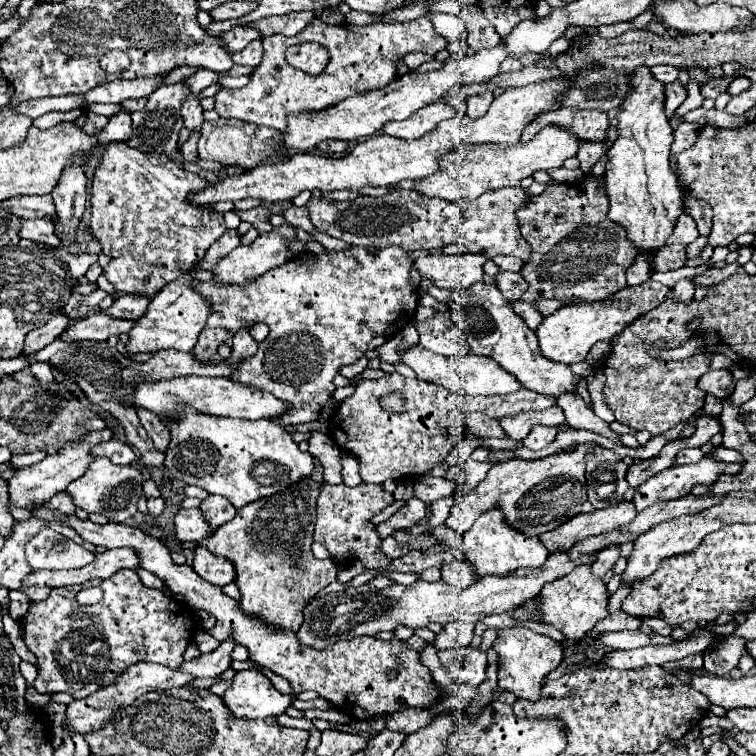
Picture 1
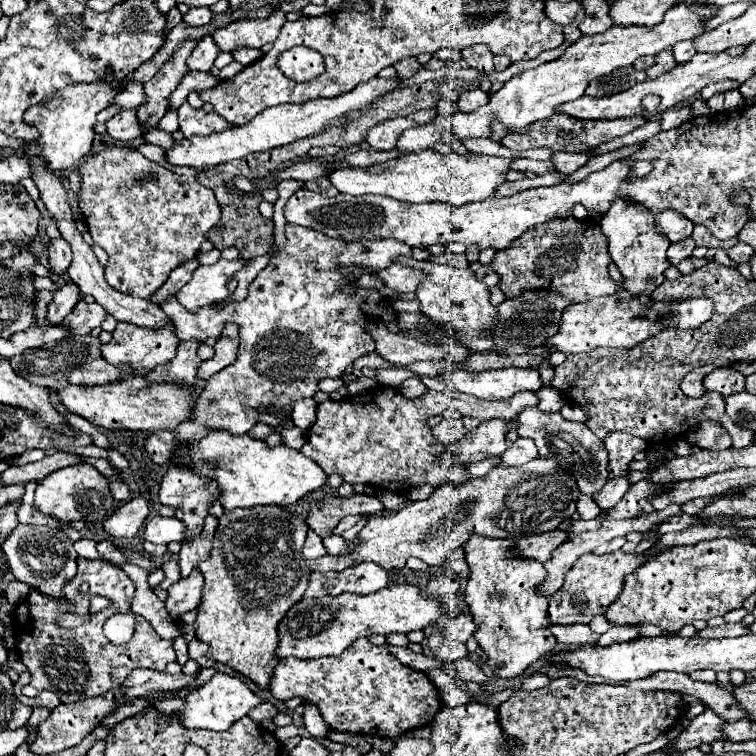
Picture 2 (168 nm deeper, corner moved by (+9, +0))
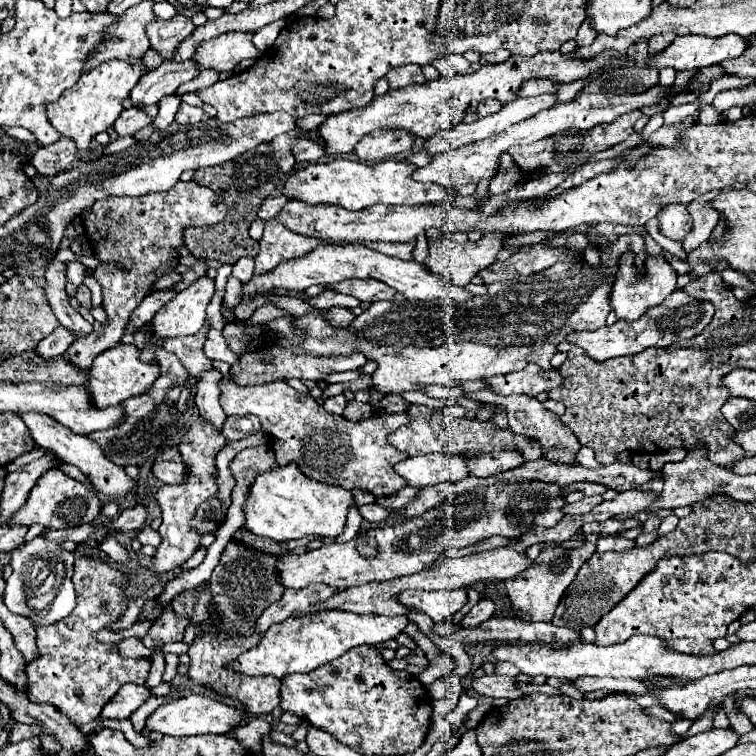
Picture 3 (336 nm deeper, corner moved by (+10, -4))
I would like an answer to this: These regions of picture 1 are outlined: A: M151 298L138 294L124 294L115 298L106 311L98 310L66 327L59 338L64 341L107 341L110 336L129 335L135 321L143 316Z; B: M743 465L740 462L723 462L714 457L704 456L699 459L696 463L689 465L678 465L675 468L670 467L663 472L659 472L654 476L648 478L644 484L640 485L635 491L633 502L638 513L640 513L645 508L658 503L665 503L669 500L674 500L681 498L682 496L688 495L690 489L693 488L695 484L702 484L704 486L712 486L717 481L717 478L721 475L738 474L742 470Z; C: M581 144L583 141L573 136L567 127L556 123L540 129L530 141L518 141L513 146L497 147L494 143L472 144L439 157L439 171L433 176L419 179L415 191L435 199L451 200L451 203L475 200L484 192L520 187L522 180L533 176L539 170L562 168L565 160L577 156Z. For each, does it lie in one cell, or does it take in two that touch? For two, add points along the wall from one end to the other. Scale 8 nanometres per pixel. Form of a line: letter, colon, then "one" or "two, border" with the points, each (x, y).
A: two, border (102, 312), (115, 318), (132, 319), (134, 321)
B: one
C: one

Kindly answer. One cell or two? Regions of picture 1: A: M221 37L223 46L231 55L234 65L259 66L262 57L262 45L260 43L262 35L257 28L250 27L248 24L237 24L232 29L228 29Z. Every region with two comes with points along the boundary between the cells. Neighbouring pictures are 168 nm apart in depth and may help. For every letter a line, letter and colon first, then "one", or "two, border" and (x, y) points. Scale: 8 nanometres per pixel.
A: two, border (259, 42), (253, 39), (242, 49), (235, 51), (231, 55)

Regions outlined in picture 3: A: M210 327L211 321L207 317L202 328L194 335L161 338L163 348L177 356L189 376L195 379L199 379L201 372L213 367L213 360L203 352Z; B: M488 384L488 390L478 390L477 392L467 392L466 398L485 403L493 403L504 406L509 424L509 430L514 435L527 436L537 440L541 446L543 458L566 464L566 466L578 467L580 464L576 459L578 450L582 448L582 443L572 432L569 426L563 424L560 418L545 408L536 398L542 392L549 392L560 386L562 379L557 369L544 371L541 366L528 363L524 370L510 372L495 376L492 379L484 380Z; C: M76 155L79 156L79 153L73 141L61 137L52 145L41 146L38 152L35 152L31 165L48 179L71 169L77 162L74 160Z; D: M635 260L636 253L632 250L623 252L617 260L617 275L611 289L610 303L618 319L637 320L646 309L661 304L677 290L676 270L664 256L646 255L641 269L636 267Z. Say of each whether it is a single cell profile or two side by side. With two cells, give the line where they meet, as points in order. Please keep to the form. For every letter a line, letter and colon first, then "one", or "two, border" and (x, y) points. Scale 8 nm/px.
A: one
B: two, border (487, 390), (503, 396), (524, 394), (535, 397)
C: one
D: one

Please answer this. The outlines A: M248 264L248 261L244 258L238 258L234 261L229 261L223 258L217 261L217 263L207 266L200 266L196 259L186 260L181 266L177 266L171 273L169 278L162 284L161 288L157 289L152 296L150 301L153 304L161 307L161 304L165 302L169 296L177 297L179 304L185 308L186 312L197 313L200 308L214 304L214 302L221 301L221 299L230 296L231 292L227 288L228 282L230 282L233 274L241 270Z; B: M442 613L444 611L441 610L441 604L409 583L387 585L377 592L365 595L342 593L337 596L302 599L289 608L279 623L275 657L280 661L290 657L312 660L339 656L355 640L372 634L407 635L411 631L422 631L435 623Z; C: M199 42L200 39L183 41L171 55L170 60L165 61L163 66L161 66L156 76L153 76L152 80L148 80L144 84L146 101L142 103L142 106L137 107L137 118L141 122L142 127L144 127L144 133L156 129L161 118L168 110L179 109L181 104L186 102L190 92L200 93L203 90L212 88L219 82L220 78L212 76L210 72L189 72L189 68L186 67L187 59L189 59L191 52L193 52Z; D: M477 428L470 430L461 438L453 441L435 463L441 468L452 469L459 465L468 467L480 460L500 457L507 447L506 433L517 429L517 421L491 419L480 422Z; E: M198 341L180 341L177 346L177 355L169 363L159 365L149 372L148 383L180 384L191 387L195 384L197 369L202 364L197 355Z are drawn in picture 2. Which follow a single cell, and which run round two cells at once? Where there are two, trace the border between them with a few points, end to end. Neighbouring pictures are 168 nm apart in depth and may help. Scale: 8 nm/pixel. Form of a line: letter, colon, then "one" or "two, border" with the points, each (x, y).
A: two, border (199, 266), (192, 272), (190, 279), (174, 295)
B: one
C: two, border (189, 72), (167, 97), (168, 109)
D: one
E: one

